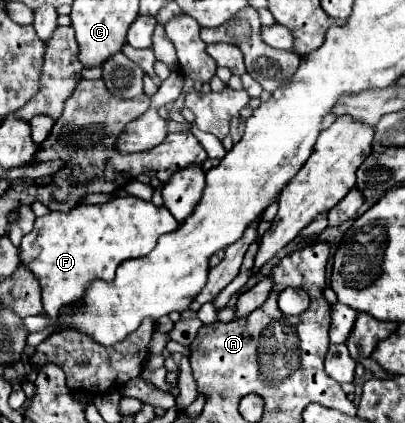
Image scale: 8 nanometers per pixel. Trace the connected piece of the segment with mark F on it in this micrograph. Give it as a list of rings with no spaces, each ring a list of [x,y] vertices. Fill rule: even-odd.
[[[125,196],[105,204],[79,204],[69,212],[49,212],[35,220],[35,228],[19,246],[21,264],[29,266],[43,290],[43,308],[51,318],[57,318],[63,306],[79,300],[89,280],[113,280],[115,270],[123,260],[149,254],[157,238],[179,228],[179,222],[165,206]]]

